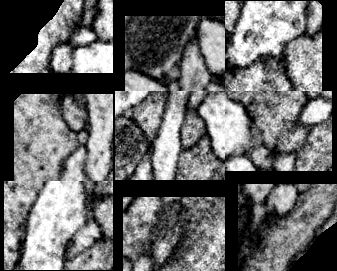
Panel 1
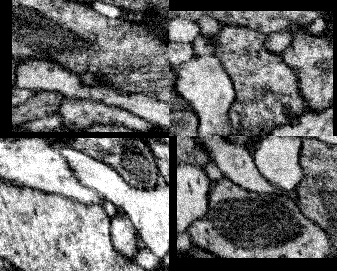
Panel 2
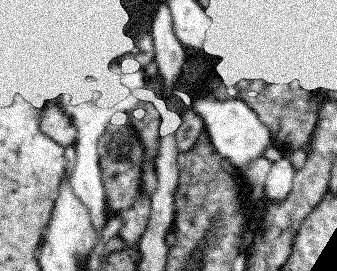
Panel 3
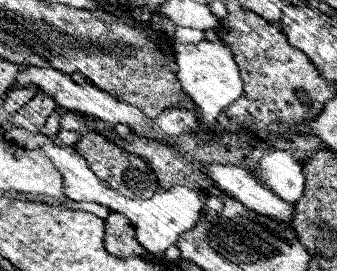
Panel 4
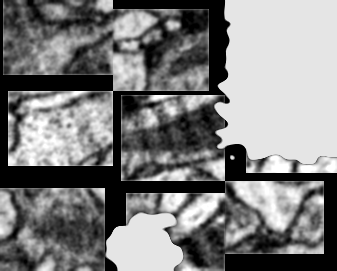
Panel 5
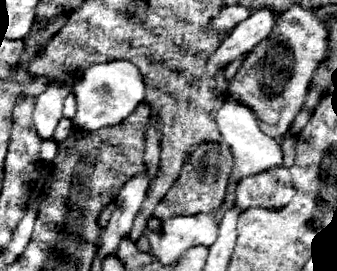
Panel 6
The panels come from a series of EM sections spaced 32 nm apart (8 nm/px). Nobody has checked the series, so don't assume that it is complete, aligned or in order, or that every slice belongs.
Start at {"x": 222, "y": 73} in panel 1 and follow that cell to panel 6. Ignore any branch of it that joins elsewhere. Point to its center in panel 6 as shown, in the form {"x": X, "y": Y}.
{"x": 227, "y": 18}

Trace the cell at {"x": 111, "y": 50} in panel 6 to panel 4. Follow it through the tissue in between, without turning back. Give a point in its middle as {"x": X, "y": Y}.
{"x": 285, "y": 89}

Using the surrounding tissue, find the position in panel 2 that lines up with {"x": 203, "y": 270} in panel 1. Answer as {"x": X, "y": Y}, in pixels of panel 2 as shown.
{"x": 105, "y": 38}

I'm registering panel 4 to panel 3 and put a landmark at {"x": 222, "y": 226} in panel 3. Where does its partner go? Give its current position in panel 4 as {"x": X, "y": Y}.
{"x": 114, "y": 39}

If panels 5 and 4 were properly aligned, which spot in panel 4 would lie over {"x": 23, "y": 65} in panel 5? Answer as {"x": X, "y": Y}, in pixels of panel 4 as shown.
{"x": 197, "y": 173}

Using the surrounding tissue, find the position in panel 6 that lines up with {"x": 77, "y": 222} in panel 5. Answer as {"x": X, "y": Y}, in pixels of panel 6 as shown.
{"x": 164, "y": 55}

